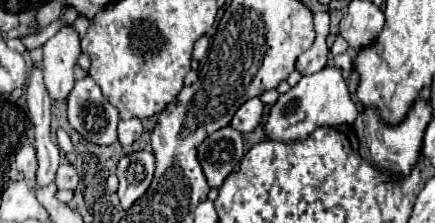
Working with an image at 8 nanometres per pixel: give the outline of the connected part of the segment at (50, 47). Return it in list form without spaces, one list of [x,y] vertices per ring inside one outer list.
[[[64,26],[44,44],[44,84],[54,102],[62,102],[74,88],[74,64],[80,56],[78,34]]]

